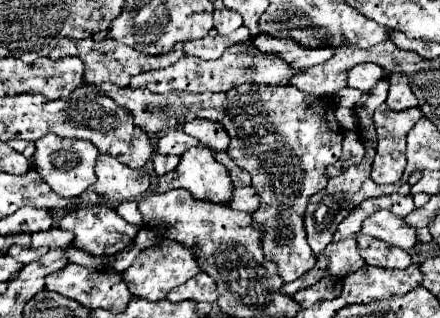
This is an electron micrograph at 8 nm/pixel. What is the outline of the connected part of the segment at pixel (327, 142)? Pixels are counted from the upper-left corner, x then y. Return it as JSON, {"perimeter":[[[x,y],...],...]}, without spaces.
{"perimeter":[[[110,83],[95,86],[95,90],[114,99],[116,105],[132,113],[134,125],[144,129],[146,133],[158,133],[162,129],[174,129],[176,123],[184,125],[192,119],[208,119],[216,121],[224,127],[224,131],[230,135],[234,145],[234,163],[248,171],[252,175],[252,187],[260,193],[260,209],[252,213],[256,225],[264,229],[264,257],[278,265],[280,279],[284,283],[290,283],[298,277],[302,277],[312,265],[316,263],[316,257],[306,243],[306,231],[304,231],[304,211],[308,205],[308,199],[324,189],[328,183],[326,167],[334,165],[340,159],[342,151],[342,129],[334,117],[336,103],[328,97],[316,97],[300,93],[292,85],[240,85],[236,89],[224,91],[224,93],[164,93],[156,95],[148,89],[128,89],[118,87]]]}

